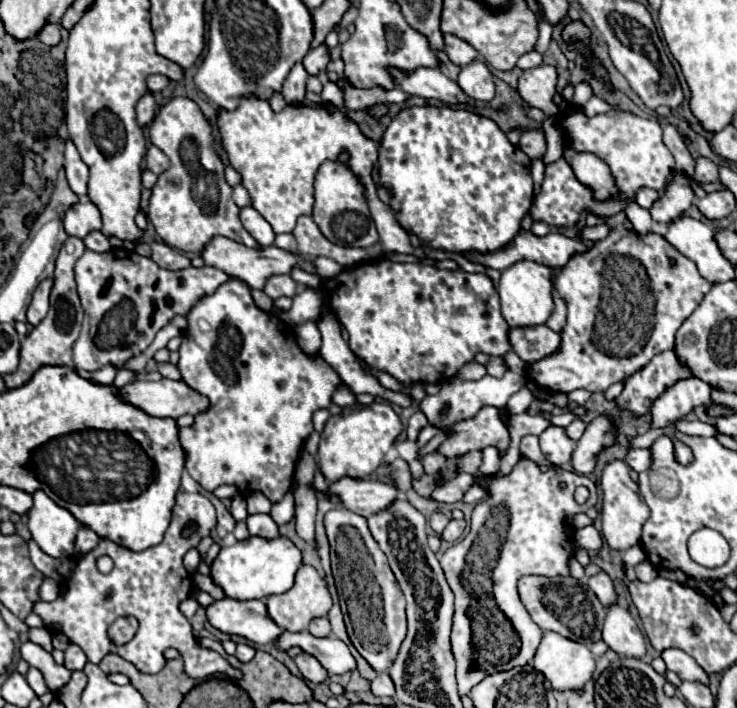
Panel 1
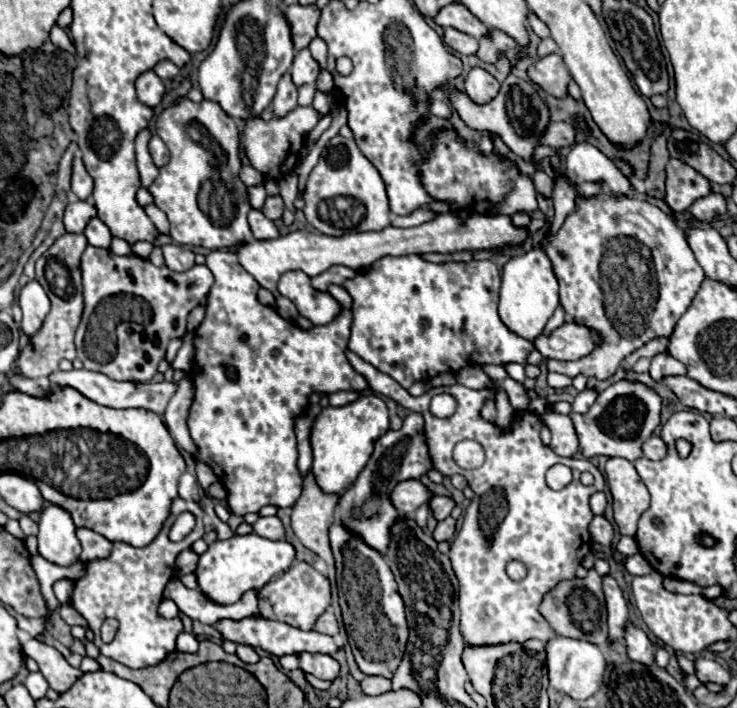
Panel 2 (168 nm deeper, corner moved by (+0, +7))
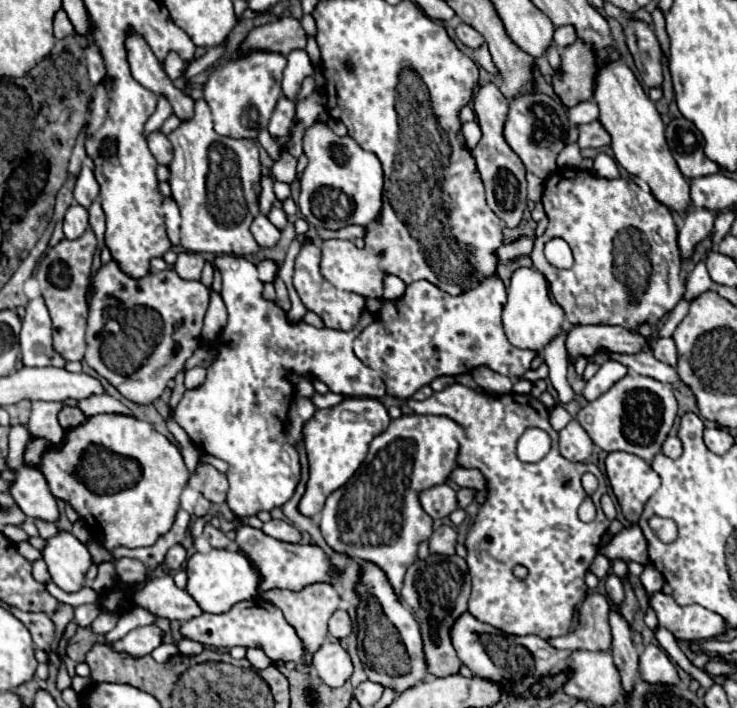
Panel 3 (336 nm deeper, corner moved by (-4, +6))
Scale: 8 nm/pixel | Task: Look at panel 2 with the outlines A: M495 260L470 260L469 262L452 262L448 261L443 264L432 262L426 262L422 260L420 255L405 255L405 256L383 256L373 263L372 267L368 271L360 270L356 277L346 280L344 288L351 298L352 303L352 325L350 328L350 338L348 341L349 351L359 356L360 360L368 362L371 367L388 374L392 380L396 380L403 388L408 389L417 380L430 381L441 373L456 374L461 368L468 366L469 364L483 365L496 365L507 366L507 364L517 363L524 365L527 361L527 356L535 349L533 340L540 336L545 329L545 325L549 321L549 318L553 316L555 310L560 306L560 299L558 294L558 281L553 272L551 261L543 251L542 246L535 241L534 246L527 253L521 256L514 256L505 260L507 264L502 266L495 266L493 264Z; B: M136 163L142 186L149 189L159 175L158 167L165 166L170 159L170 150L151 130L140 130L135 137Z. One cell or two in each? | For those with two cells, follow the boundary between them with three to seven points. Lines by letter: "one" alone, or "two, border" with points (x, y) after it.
A: two, border (501, 266), (497, 305), (498, 317), (512, 331), (532, 341)
B: two, border (151, 135), (147, 143), (148, 154), (158, 166)

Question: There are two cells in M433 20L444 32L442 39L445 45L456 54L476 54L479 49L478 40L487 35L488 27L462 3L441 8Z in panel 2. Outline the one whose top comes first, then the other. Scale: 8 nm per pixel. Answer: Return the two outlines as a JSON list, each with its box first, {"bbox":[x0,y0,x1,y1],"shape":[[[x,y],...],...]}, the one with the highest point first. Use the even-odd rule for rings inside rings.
[{"bbox":[433,3,488,41],"shape":[[[462,3],[449,4],[441,8],[433,20],[435,24],[441,27],[441,30],[447,27],[455,28],[460,32],[473,36],[477,41],[482,36],[487,35],[488,27],[485,27],[476,16],[473,16],[471,11]]]},{"bbox":[442,27,479,55],"shape":[[[450,27],[445,28],[443,32],[442,39],[445,45],[456,54],[473,55],[479,49],[479,41],[465,32]]]}]

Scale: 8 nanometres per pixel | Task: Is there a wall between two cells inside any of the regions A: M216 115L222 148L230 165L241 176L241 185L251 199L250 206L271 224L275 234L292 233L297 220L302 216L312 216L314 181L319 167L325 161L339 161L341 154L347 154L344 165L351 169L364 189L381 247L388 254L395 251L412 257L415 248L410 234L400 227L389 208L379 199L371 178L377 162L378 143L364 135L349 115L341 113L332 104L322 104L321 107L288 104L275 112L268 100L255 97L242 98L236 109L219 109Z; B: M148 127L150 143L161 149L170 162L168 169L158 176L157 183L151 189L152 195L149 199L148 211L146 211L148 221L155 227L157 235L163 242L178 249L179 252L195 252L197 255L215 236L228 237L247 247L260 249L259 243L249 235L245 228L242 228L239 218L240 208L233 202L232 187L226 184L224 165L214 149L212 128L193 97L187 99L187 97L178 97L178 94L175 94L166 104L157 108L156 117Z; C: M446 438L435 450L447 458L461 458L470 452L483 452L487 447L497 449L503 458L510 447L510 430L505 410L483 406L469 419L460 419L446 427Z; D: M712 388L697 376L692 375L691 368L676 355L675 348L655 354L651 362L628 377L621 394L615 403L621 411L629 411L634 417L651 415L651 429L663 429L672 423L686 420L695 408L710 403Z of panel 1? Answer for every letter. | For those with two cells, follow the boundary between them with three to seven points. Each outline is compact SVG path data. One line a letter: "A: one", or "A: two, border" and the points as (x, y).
A: one
B: one
C: one
D: two, border (693, 376), (679, 379), (669, 386), (652, 403), (650, 413)

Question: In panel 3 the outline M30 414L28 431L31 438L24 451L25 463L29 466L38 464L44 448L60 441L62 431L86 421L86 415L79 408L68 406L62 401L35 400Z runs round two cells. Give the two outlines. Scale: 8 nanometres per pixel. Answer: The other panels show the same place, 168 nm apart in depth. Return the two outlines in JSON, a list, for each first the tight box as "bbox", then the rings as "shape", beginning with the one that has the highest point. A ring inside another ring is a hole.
[{"bbox":[24,400,66,466],"shape":[[[35,400],[32,402],[31,417],[28,422],[31,438],[24,451],[27,465],[36,466],[44,448],[60,441],[62,431],[58,415],[66,406],[62,401]]]},{"bbox":[58,405,86,431],"shape":[[[67,405],[66,408],[63,408],[59,412],[58,421],[61,431],[64,431],[84,423],[84,421],[86,421],[86,415],[84,415],[79,408],[76,408],[76,406]]]}]

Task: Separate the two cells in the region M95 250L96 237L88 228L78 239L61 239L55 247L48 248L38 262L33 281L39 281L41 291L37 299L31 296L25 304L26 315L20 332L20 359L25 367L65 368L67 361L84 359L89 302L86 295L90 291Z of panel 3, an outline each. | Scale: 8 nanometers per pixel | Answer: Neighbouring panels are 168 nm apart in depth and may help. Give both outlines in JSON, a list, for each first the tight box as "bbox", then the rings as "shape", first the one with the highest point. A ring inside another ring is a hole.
[{"bbox":[33,228,96,362],"shape":[[[88,228],[78,239],[61,239],[55,247],[48,248],[38,262],[33,281],[39,281],[39,295],[45,298],[45,304],[52,320],[52,346],[55,352],[69,362],[81,362],[86,350],[86,326],[88,321],[87,293],[93,274],[92,261],[96,250],[96,237]]]},{"bbox":[20,294,66,368],"shape":[[[37,294],[37,299],[29,297],[25,304],[26,315],[22,319],[20,332],[20,359],[25,367],[41,368],[55,366],[65,368],[66,361],[55,352],[52,346],[52,320],[45,304],[45,298]]]}]

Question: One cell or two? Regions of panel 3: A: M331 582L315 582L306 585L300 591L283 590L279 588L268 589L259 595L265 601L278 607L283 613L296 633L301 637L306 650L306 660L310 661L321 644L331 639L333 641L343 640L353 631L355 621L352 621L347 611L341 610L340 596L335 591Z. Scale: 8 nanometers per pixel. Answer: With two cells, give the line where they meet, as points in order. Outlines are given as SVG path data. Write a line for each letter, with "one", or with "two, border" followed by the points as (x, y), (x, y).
A: two, border (338, 607), (327, 621), (327, 635), (329, 638)

